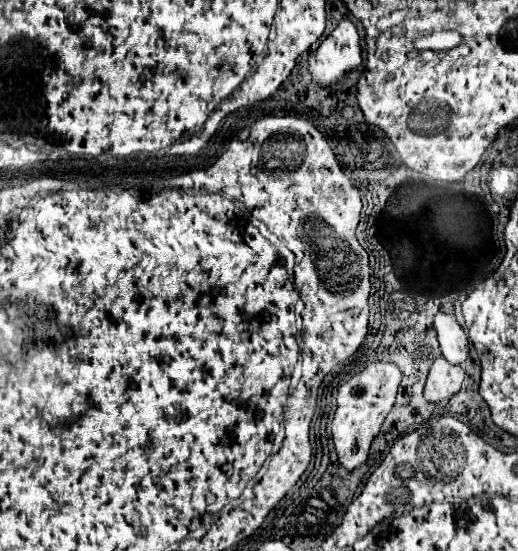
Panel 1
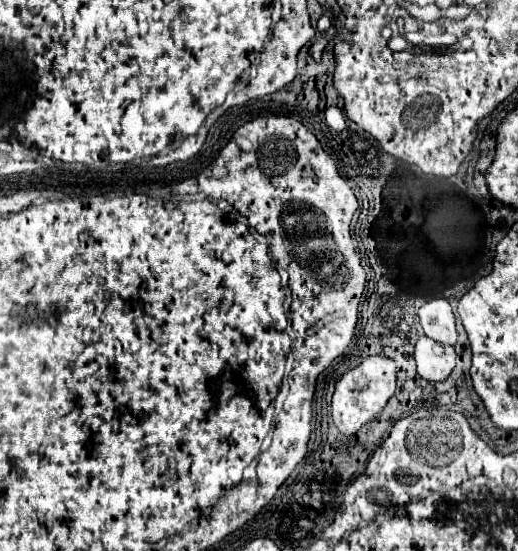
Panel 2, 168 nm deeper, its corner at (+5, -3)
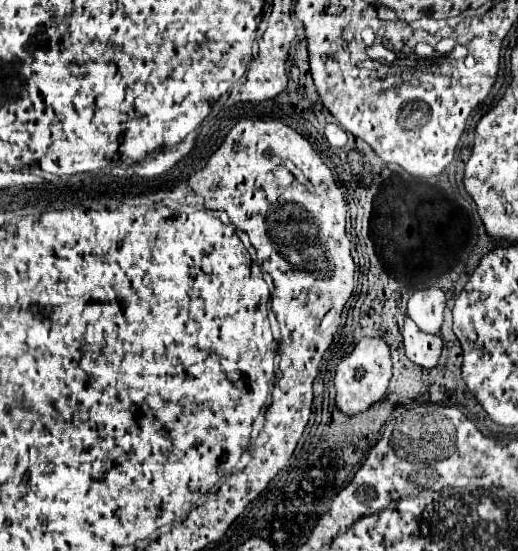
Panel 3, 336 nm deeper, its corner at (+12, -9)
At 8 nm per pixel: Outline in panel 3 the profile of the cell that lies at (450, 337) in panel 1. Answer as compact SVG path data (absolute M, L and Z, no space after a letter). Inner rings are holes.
M424 287L412 293L408 301L408 315L422 331L438 335L444 321L444 307L446 307L446 297L442 289Z

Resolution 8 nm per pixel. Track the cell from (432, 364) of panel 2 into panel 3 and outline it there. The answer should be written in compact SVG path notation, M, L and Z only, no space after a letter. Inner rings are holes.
M406 315L404 319L404 347L406 357L414 363L418 363L424 369L432 369L438 363L438 357L442 353L442 339L438 335L424 333L416 327L416 323Z

